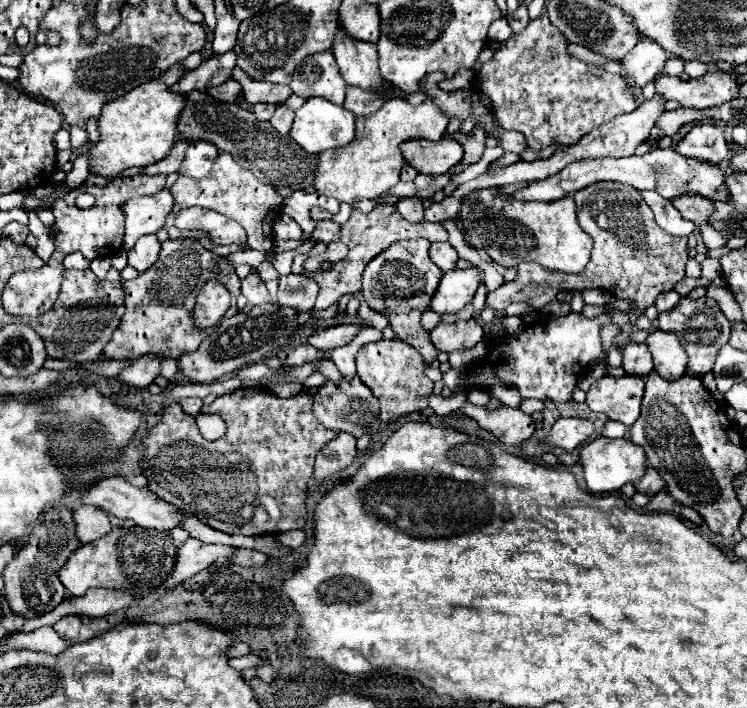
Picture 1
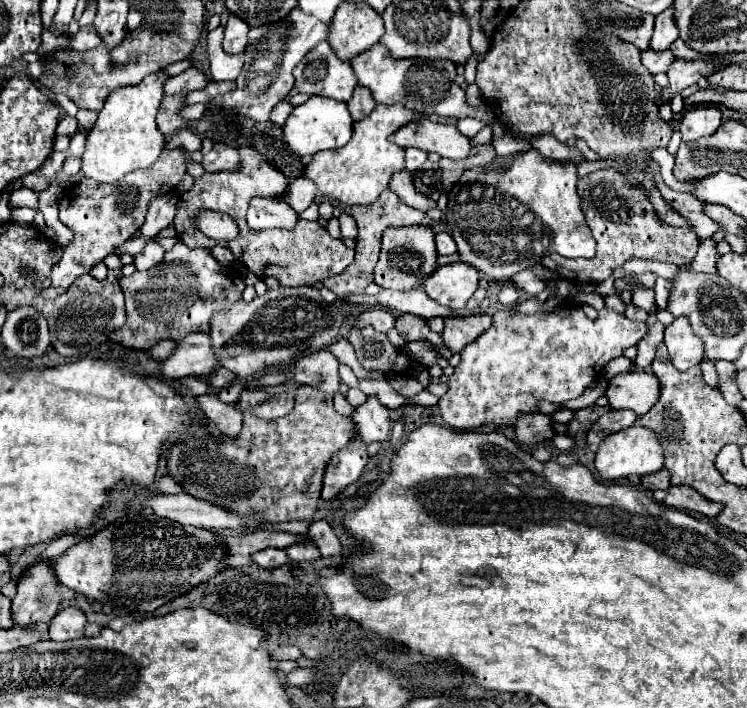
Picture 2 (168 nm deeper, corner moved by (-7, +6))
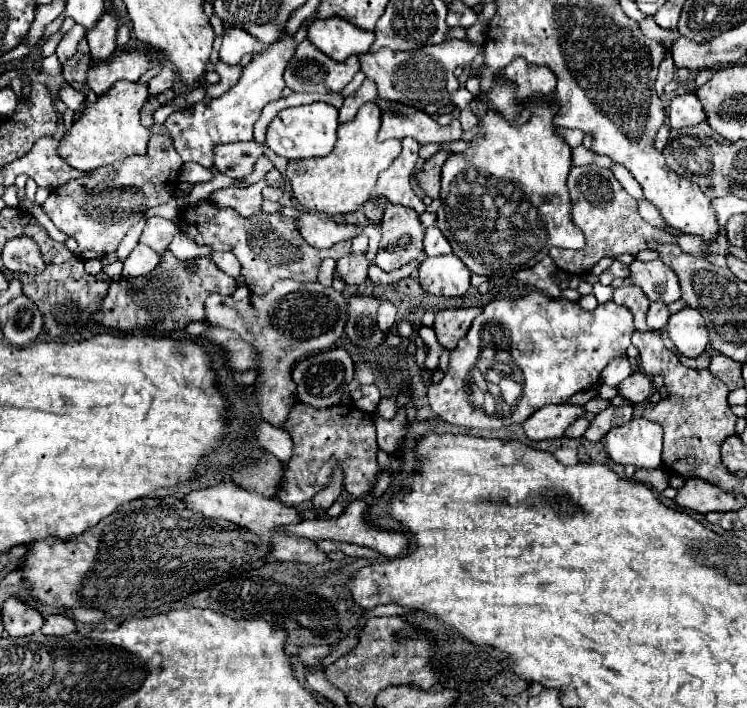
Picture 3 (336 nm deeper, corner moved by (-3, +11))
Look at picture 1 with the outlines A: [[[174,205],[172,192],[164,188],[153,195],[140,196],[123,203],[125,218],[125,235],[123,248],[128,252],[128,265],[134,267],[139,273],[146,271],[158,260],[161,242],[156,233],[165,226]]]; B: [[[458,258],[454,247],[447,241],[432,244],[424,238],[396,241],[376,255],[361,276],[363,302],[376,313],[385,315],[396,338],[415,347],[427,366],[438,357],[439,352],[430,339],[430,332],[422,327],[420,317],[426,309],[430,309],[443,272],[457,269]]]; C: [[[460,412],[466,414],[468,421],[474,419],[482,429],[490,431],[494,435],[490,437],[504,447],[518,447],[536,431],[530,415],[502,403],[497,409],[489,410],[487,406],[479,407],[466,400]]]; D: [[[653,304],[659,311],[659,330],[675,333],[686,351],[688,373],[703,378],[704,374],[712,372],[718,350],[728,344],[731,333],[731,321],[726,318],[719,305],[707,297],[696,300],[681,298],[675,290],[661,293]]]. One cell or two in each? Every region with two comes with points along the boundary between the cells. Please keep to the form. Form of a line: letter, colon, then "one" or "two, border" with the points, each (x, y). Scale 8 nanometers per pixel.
A: two, border (155, 234), (142, 234), (127, 251)
B: two, border (430, 244), (428, 247), (429, 258), (443, 271)
C: one
D: two, border (681, 298), (671, 309), (659, 313)

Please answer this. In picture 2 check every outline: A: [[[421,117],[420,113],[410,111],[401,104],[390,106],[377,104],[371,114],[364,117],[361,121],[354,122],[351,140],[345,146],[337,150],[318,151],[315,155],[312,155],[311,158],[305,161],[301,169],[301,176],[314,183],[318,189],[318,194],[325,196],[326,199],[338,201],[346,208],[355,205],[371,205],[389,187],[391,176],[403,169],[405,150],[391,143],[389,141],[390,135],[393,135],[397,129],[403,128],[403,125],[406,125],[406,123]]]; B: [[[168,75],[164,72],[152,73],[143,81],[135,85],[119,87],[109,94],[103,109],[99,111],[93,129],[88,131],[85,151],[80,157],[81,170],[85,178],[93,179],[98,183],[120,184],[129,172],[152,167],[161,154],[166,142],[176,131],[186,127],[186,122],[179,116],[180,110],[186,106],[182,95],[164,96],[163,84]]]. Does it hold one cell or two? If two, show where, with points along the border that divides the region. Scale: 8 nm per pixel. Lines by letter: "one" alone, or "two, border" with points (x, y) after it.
A: one
B: two, border (164, 96), (160, 100), (154, 120), (157, 129), (167, 139)

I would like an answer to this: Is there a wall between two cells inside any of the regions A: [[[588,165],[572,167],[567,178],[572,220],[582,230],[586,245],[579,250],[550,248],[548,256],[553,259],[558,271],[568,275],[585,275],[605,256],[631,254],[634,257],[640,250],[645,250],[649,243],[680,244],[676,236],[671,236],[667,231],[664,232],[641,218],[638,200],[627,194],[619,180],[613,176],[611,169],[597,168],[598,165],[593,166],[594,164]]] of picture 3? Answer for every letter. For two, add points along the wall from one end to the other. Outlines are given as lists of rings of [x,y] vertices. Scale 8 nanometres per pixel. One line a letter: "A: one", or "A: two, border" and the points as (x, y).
A: one

